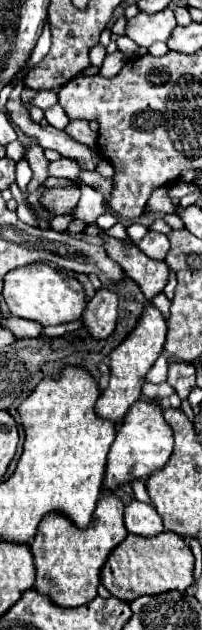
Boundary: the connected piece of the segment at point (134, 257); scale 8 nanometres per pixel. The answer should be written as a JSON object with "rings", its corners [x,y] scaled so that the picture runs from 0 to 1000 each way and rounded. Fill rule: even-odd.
{"rings":[[[490,362],[480,375],[520,384],[510,394],[530,397],[540,410],[559,410],[609,425],[609,432],[698,457],[728,476],[807,463],[837,441],[837,425],[807,413],[718,406],[698,397],[678,397],[678,387],[629,387],[629,381],[559,378],[530,371],[530,365]]]}

